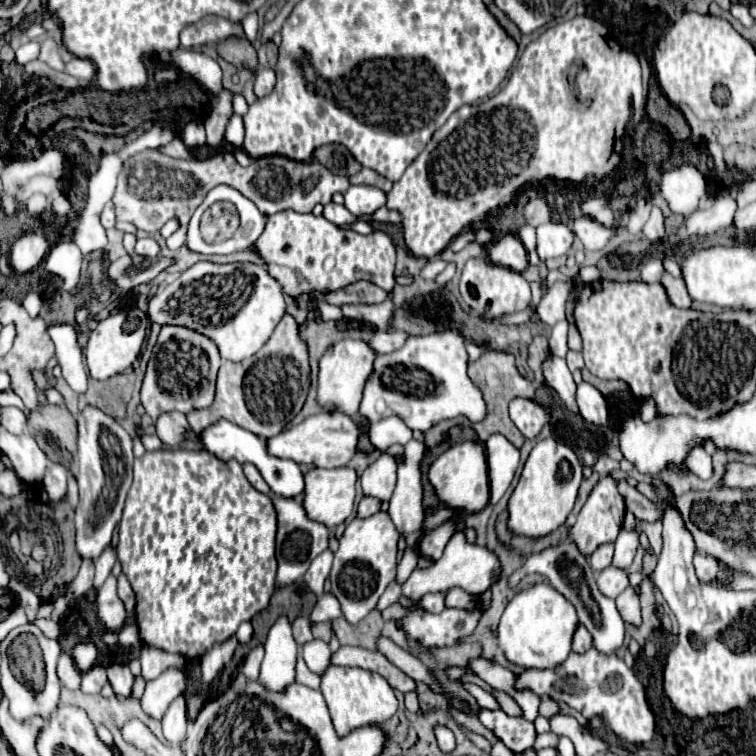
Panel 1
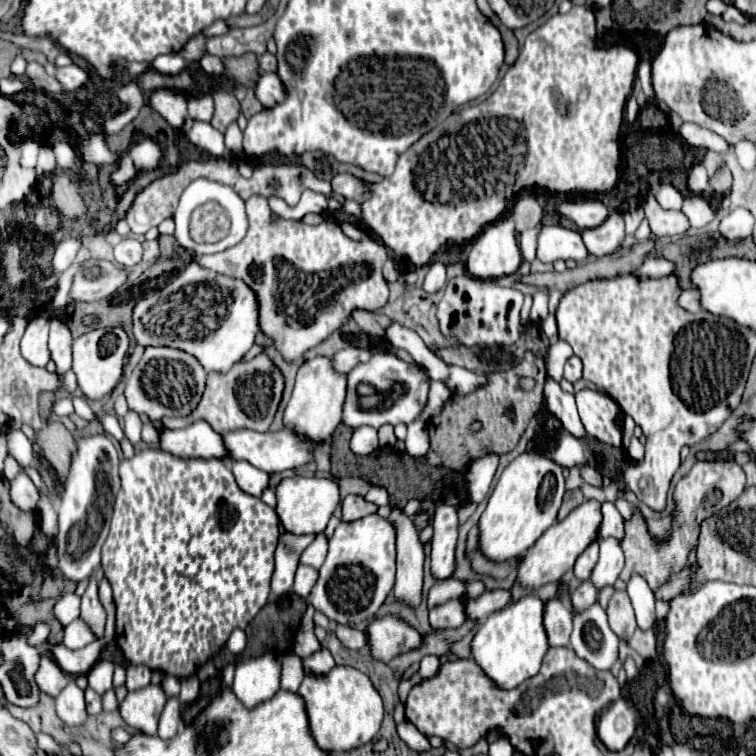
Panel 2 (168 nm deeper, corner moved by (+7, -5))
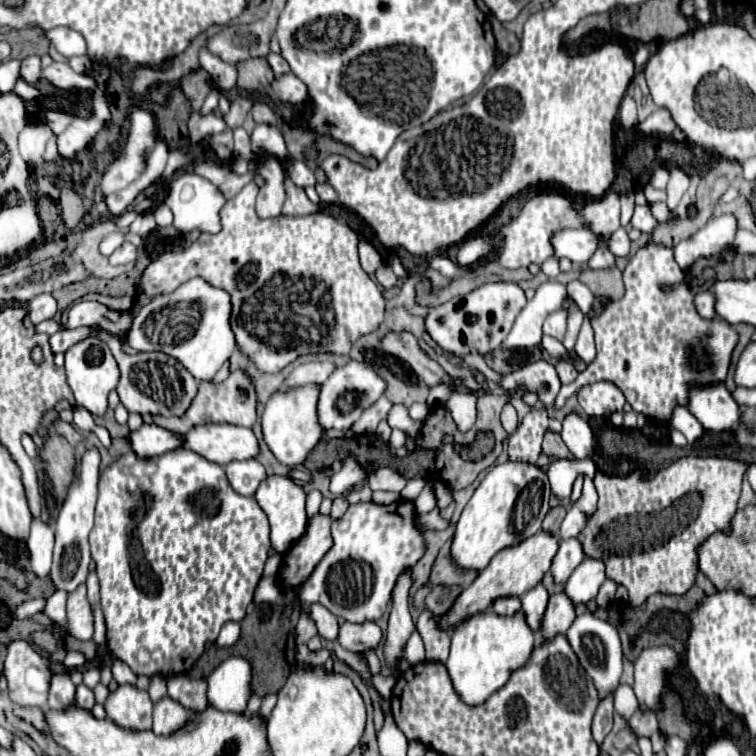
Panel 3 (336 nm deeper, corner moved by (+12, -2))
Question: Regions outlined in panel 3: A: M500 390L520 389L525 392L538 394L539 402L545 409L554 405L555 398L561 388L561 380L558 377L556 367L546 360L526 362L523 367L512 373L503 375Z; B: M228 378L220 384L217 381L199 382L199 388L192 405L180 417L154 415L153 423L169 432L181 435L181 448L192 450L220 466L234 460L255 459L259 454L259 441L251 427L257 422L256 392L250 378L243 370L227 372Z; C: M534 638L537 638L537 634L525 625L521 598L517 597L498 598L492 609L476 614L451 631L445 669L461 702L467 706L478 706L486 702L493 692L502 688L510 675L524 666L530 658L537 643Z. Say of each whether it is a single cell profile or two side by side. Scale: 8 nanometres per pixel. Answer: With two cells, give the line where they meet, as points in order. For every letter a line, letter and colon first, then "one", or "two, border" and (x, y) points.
A: one
B: two, border (250, 428), (242, 425), (208, 422), (192, 426), (181, 435)
C: two, border (490, 609), (500, 615), (520, 613)

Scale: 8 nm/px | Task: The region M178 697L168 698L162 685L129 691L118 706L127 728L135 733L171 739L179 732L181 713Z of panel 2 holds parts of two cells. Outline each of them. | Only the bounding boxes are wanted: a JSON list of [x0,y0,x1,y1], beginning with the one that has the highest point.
[[118,684,168,736],[156,696,182,739]]

